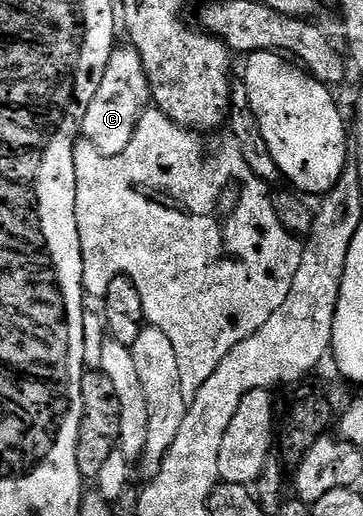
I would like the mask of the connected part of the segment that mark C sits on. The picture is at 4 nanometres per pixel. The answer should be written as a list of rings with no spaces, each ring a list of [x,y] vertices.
[[[132,47],[124,48],[114,48],[107,71],[103,71],[103,83],[99,83],[99,91],[95,91],[95,99],[91,99],[81,124],[84,140],[108,157],[127,151],[127,143],[131,143],[131,135],[135,135],[141,114],[151,105],[149,80],[141,56]]]

